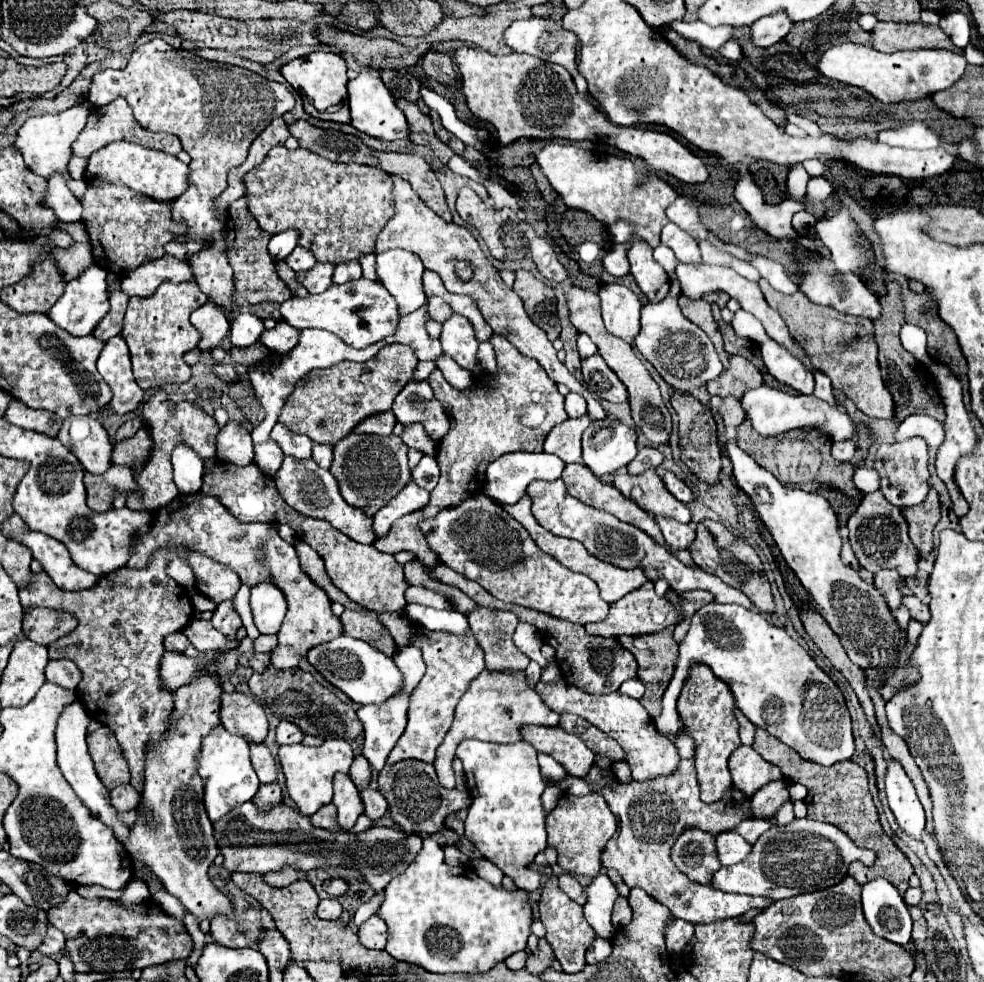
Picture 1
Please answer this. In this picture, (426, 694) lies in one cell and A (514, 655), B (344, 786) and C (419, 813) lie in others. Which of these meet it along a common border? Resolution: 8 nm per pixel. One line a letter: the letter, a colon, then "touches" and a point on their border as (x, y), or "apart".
A: touches (481, 649)
B: apart
C: touches (410, 758)

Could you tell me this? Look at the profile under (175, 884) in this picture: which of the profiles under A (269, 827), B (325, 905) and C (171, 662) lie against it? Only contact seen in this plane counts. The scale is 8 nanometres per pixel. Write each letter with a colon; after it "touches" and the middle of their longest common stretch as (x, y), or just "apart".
A: touches (215, 838)
B: apart
C: touches (192, 676)

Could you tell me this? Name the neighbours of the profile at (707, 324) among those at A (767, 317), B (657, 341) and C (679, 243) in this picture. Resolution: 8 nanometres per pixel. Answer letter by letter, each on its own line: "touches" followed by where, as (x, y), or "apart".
A: touches (691, 299)
B: touches (699, 327)
C: apart

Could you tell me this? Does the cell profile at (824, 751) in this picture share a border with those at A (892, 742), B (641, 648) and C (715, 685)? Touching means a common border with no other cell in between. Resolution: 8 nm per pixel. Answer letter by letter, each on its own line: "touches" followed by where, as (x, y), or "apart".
A: apart
B: touches (668, 681)
C: touches (713, 675)

